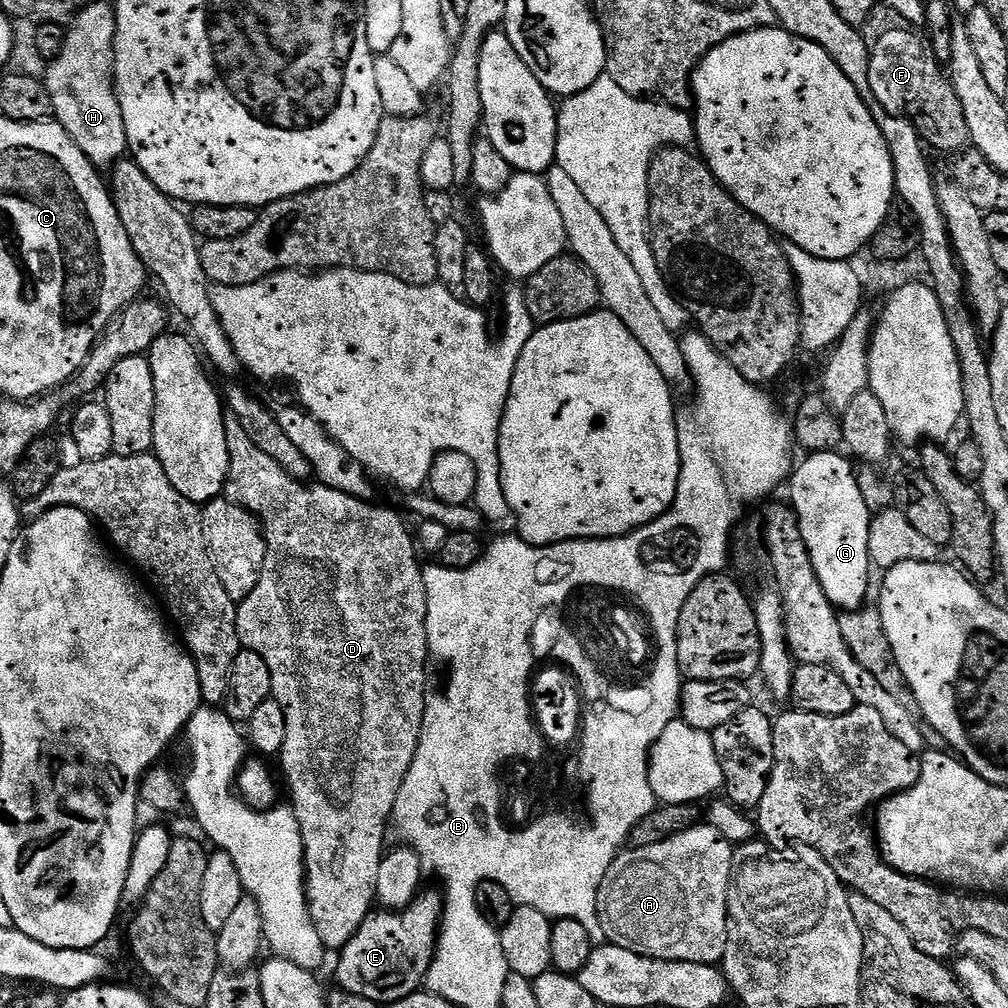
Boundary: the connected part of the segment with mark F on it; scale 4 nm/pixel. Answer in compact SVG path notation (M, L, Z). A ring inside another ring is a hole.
M882 2L877 3L862 31L865 37L876 36L876 41L873 39L870 44L870 86L876 89L881 101L903 113L920 131L920 138L929 149L951 154L965 151L970 144L966 114L962 114L962 102L958 102L952 81L934 54L927 35L902 18L898 10L890 10Z

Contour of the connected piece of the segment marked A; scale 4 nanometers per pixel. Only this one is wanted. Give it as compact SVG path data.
M701 822L696 827L678 834L674 838L666 838L666 842L658 842L658 846L629 847L627 850L621 851L616 861L610 866L610 870L606 870L606 878L602 882L596 903L605 941L622 950L630 950L634 954L642 954L646 958L654 958L655 960L719 965L724 959L724 951L728 941L728 883L732 881L733 851L734 845L726 838L722 838L722 834L718 834L718 830L714 830L707 822Z

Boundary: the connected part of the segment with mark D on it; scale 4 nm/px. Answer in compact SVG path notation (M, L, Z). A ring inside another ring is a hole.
M227 415L226 446L230 456L227 470L227 481L224 484L223 497L241 505L256 516L264 529L266 546L266 562L262 566L262 574L258 578L258 586L252 593L239 601L237 607L237 632L241 645L247 651L258 654L266 666L270 666L272 679L271 699L276 700L286 718L286 738L278 761L284 767L284 780L288 783L288 792L292 795L290 807L298 818L298 826L302 830L302 846L304 847L304 893L308 895L310 918L318 930L318 938L322 938L325 949L339 950L358 934L358 926L362 926L365 918L374 910L377 903L378 866L382 866L386 855L384 835L390 832L389 824L394 810L394 802L398 802L398 790L402 790L402 782L406 782L406 774L410 770L410 762L414 762L414 754L418 750L418 738L424 729L424 709L426 695L424 687L428 684L428 668L430 653L428 635L426 634L426 586L424 585L424 568L420 564L421 557L412 533L406 528L403 520L392 510L374 506L375 503L347 496L342 491L334 490L321 484L307 484L286 474L278 462L255 446L236 416Z

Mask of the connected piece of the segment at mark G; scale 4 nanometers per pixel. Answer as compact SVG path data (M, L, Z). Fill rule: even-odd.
M841 451L813 452L795 467L790 478L790 504L802 530L819 584L833 607L857 611L863 607L870 586L869 526L872 510L862 498L853 461Z

